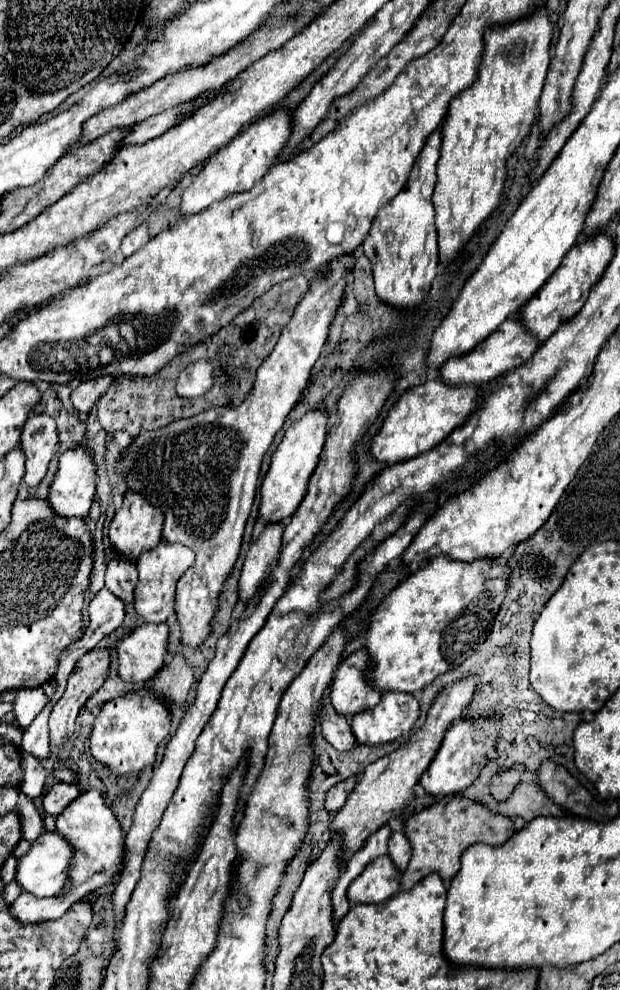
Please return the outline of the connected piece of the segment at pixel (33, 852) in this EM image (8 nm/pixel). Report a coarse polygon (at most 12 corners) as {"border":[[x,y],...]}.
{"border":[[43,832],[19,860],[17,880],[33,896],[57,896],[73,846]]}

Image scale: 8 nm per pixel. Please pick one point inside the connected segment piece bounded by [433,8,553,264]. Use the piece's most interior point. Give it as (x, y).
(484, 125)

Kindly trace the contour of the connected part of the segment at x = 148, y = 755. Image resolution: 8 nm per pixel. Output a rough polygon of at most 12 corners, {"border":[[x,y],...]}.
{"border":[[151,692],[101,706],[91,754],[113,774],[153,766],[169,708]]}

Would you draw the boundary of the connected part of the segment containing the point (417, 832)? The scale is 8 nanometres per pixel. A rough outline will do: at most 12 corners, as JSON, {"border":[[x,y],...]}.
{"border":[[447,798],[413,814],[411,890],[429,872],[449,882],[475,842],[501,846],[509,818],[469,798]]}

